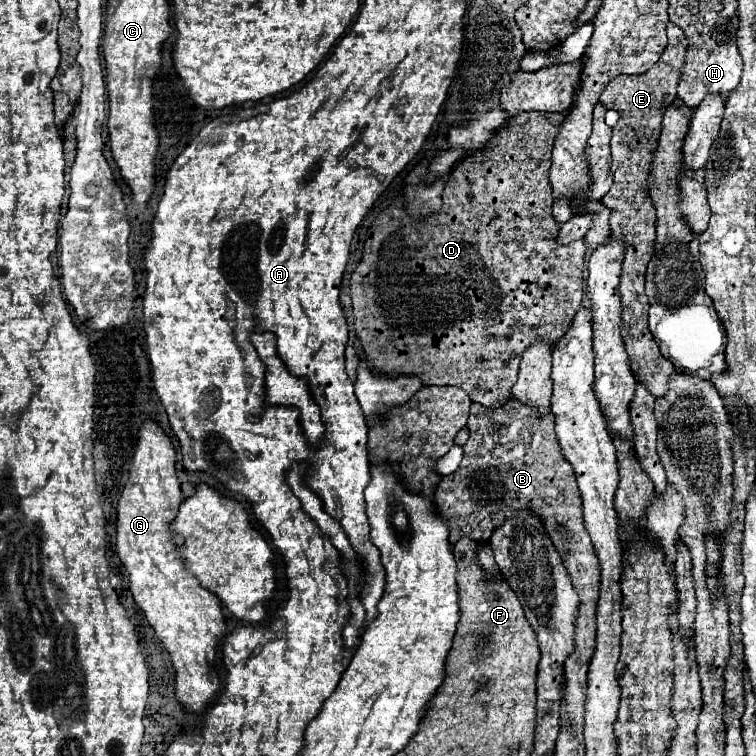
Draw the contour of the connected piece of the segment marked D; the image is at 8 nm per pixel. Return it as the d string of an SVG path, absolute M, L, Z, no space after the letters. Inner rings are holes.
M522 112L518 114L508 128L502 128L498 136L488 144L488 148L476 156L466 158L460 162L452 174L446 180L444 196L442 196L442 210L436 216L430 216L428 220L408 220L404 216L404 198L402 194L378 214L378 218L368 228L368 238L364 244L362 260L358 262L356 272L350 278L350 296L352 296L352 310L354 310L354 326L356 334L362 342L362 348L366 352L368 364L386 376L394 374L414 374L422 380L422 384L438 384L438 386L458 386L462 388L474 402L486 406L486 408L502 408L510 400L512 386L518 380L518 366L522 360L524 350L528 350L536 342L548 342L552 348L560 342L560 336L566 334L570 328L574 314L578 312L578 306L582 304L584 296L584 280L582 280L582 268L584 268L584 256L586 248L584 242L578 240L568 246L556 244L556 232L560 230L560 224L556 224L552 216L552 186L548 182L548 170L550 170L550 156L554 138L560 132L560 124L566 120L566 114L550 114L550 112Z

